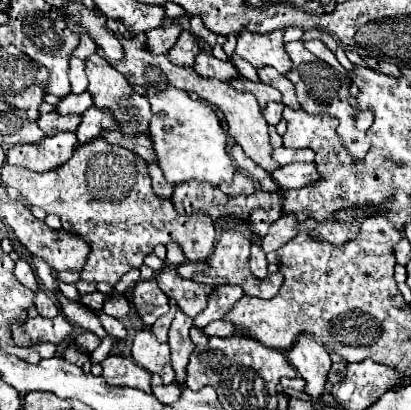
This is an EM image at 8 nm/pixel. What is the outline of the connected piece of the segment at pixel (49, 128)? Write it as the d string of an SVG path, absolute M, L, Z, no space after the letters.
M50 112L40 116L38 126L44 130L46 136L54 136L58 132L76 132L76 128L80 126L80 116L78 114L62 116L58 112Z

